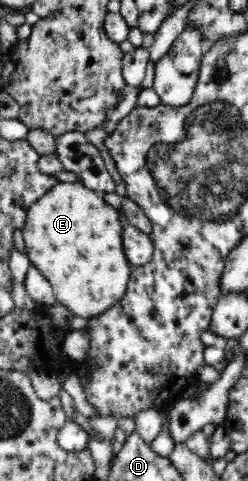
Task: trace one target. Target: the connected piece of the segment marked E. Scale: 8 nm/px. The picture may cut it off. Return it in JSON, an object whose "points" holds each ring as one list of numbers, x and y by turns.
{"points":[[58,180,41,198,38,198,33,205,30,205,30,209,26,215,26,223,21,227,24,240,24,252,29,259,30,265,36,267,42,275,50,282,55,293,55,298,66,309,70,310,76,316,82,316,92,318,99,316,105,311,108,311,114,304,118,304,121,297,126,291,126,282,129,278,131,267,126,261,123,252,123,226,120,224,120,215,102,198,102,195,98,195,95,191,88,189,81,182,62,182]]}

